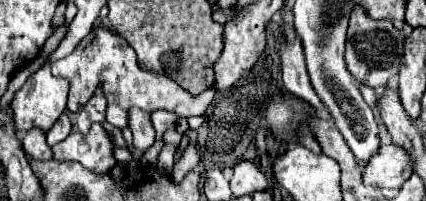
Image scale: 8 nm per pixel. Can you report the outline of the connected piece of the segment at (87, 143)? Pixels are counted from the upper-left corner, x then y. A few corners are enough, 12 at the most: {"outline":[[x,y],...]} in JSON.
{"outline":[[100,124],[72,132],[52,152],[96,174],[116,166],[114,144]]}

